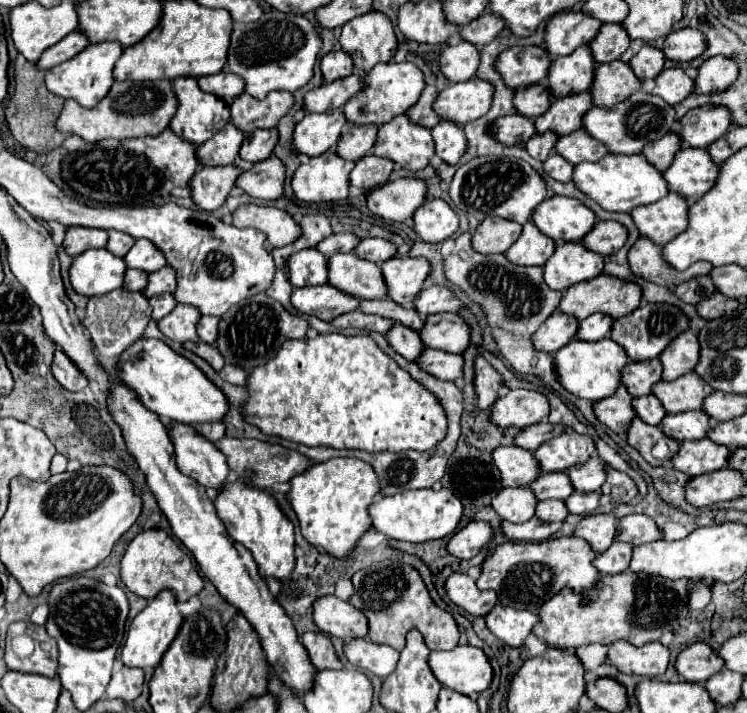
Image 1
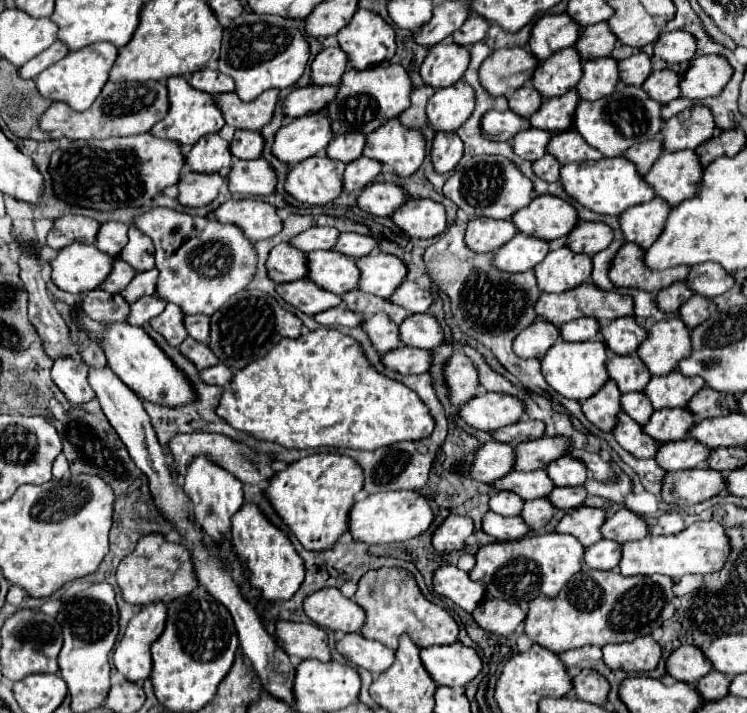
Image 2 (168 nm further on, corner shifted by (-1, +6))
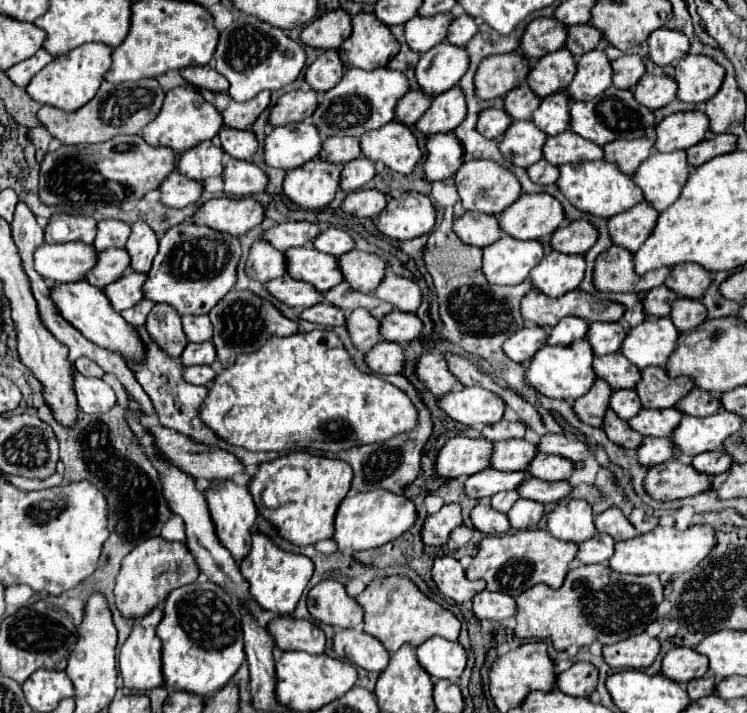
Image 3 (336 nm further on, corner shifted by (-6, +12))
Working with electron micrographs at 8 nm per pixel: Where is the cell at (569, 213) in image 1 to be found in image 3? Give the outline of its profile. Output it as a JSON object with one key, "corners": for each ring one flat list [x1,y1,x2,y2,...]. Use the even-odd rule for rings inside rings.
{"corners":[[522,194,506,212,500,212,498,224,518,240,544,240,564,224,564,210,550,194]]}

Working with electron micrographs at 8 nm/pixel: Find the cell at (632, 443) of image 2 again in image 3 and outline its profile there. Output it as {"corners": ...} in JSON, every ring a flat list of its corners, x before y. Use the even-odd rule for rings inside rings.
{"corners":[[612,410,606,412,604,422,602,422,602,430,606,432,606,436,614,444,618,444,622,448,632,448,634,450,634,448,638,448,642,444,642,436,638,432,632,432,628,428,628,424,624,420,620,420]]}

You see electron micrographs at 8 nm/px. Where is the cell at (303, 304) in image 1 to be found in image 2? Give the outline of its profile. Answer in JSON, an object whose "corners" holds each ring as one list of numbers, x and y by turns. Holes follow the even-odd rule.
{"corners":[[309,278,287,282,287,284,277,284,277,292,287,304,311,316,341,304,341,296,321,290,315,282,309,282]]}

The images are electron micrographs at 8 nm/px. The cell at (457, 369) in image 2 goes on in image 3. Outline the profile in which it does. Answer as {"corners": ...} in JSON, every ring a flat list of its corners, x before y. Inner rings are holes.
{"corners":[[424,352,416,360,416,376,418,380,432,392,434,396,442,396,458,386,458,380,450,374,446,360,438,352]]}

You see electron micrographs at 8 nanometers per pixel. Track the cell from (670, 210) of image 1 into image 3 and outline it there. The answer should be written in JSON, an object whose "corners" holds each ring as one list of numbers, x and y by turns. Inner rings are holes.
{"corners":[[638,202,634,208,612,216,608,220,608,234,612,238,612,244,636,252,650,236,656,218,658,212,648,202]]}

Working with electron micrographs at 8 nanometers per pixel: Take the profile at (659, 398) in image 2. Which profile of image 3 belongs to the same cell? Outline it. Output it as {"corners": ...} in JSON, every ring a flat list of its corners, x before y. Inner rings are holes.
{"corners":[[662,368,640,370,640,382,636,384,636,394,642,408,672,408,694,388,690,378,668,378]]}

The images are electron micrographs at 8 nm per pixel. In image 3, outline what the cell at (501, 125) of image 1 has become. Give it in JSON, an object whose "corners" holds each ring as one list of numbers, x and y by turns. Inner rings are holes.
{"corners":[[484,108,480,112,480,118,478,118,478,124,476,124,476,130,490,138,490,140,498,140,502,138,502,134,506,132,506,128,510,126,510,116,504,112,504,110,496,110,496,108]]}

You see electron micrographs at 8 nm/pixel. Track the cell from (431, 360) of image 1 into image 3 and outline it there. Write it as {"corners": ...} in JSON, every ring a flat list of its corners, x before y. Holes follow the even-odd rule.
{"corners":[[382,340,366,354,364,360,376,374,400,374,404,364,404,350,400,344]]}

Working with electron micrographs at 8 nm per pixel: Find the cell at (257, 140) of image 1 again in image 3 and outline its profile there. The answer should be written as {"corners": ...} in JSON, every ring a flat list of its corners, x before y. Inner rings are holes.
{"corners":[[224,128,218,134,220,138,220,148,236,160,252,160,258,142,252,130,234,130,234,128]]}

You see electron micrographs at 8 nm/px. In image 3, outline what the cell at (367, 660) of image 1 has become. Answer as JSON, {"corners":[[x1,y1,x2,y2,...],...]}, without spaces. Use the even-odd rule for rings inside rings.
{"corners":[[338,630,332,638,332,646,340,658,370,672,382,672,390,662,390,654,382,642,366,632]]}

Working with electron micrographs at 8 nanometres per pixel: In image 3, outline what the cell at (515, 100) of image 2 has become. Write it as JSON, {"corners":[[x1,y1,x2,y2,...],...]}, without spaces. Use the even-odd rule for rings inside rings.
{"corners":[[520,84,504,96,504,108,512,120,528,120,538,106,540,98,534,92,530,92,526,84]]}

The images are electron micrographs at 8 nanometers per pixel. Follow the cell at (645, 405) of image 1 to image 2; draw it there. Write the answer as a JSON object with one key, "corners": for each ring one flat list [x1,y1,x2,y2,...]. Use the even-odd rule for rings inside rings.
{"corners":[[629,392,621,396,621,408,623,412,627,412,637,424,645,424,645,420,651,418,651,414,655,412,649,398,645,398,643,392]]}

